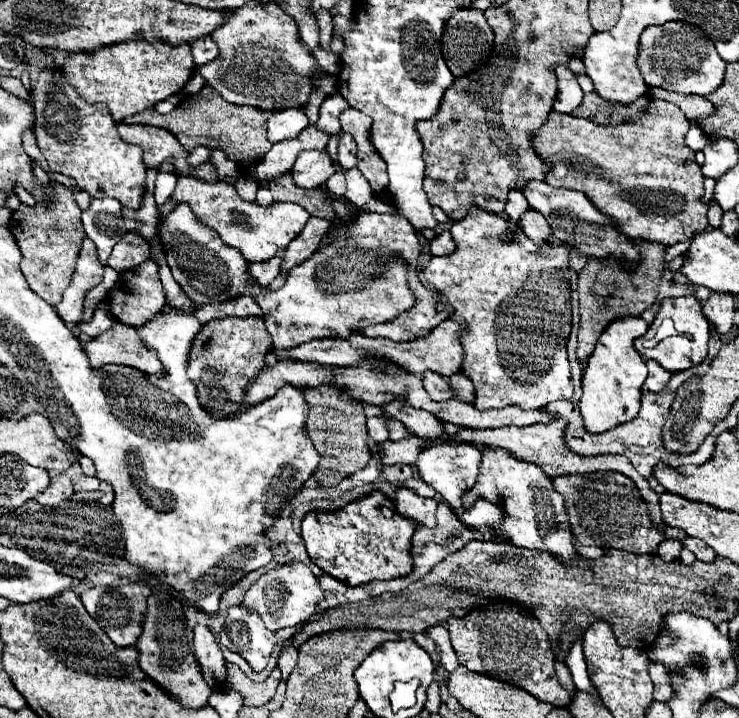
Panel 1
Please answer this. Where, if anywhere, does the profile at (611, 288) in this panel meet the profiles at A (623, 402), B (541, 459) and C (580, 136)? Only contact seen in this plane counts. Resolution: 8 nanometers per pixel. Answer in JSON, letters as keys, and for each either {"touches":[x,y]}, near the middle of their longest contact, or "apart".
{"A":{"touches":[605,329]},"B":"apart","C":{"touches":[650,241]}}

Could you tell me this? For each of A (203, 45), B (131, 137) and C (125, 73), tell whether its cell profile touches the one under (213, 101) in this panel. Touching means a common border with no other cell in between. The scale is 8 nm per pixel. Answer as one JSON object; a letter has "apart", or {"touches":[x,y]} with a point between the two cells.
{"A":"apart","B":{"touches":[160,127]},"C":{"touches":[138,112]}}

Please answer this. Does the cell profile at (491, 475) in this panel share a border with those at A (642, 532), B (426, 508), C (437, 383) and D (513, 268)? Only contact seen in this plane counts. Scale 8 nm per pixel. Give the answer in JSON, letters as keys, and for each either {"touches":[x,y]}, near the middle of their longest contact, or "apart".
{"A":{"touches":[564,506]},"B":"apart","C":"apart","D":"apart"}

